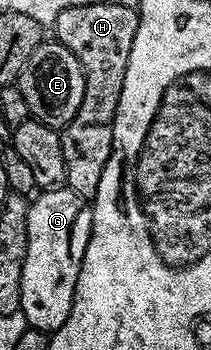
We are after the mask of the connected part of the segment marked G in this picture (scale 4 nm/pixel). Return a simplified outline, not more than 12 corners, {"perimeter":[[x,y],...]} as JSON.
{"perimeter":[[65,186],[30,203],[20,310],[68,321],[94,212]]}

